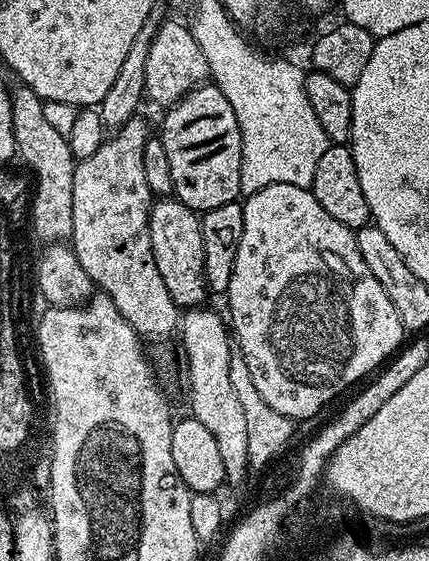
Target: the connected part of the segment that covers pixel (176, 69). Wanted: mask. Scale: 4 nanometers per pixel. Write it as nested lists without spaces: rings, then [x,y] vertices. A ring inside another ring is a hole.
[[[166,19],[155,33],[151,47],[147,51],[147,79],[145,80],[145,96],[157,105],[168,107],[186,97],[198,85],[204,85],[210,80],[207,59],[195,43],[195,35],[189,30],[184,20],[172,21]]]

